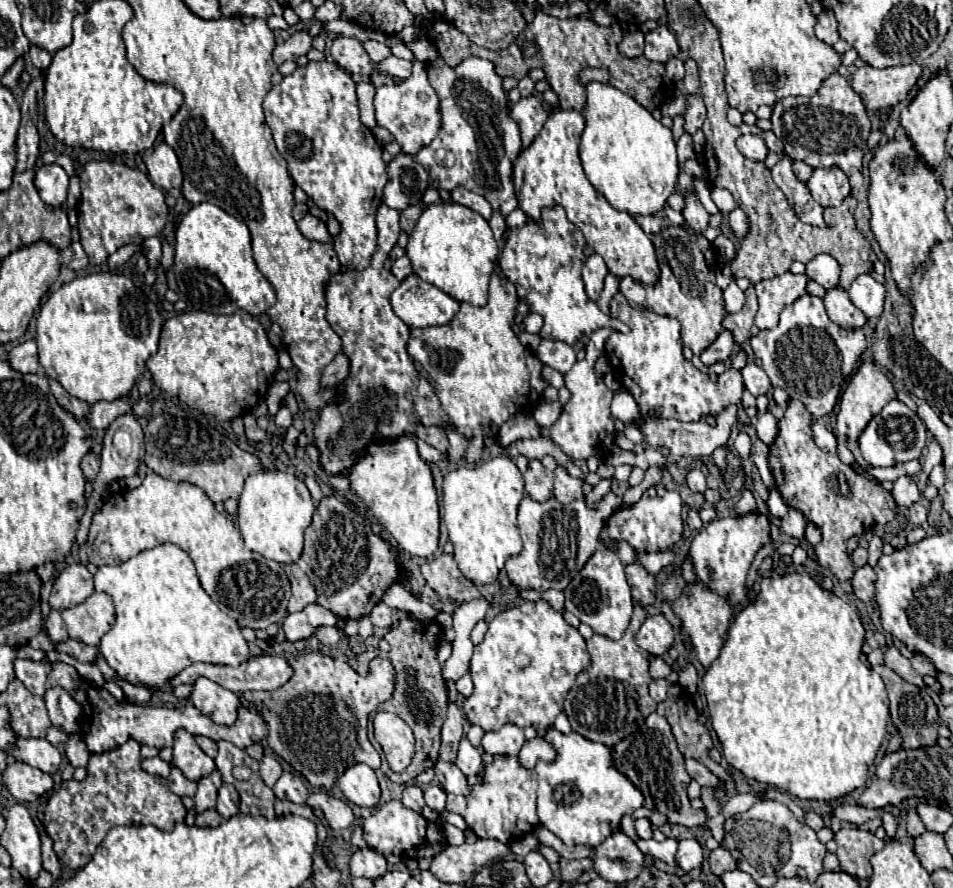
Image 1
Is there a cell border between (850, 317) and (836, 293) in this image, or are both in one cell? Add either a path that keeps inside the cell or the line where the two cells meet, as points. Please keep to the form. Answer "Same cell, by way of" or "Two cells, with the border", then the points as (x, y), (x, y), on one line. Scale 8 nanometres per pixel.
Same cell, by way of (839, 308)

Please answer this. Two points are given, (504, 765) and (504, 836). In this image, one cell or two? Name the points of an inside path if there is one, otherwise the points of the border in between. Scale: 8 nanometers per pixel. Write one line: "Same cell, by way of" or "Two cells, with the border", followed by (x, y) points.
Same cell, by way of (497, 831)

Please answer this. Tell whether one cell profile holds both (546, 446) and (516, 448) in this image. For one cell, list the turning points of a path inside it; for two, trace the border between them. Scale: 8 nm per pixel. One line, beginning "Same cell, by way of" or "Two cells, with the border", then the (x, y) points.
Same cell, by way of (531, 448)

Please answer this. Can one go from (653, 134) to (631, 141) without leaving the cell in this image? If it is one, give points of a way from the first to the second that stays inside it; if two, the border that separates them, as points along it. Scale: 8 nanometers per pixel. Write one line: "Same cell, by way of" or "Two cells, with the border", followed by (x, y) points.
Same cell, by way of (642, 135)

